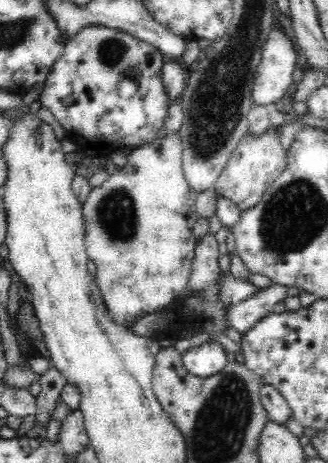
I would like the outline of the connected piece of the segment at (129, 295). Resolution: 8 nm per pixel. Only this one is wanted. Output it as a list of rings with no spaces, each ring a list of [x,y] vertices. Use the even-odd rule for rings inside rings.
[[[179,130],[132,149],[127,152],[128,162],[120,169],[111,169],[109,178],[101,186],[91,189],[82,206],[86,254],[95,266],[94,283],[100,289],[110,318],[128,330],[145,314],[172,305],[189,284],[198,241],[192,228],[199,218],[195,209],[196,197],[186,181],[182,159]]]

